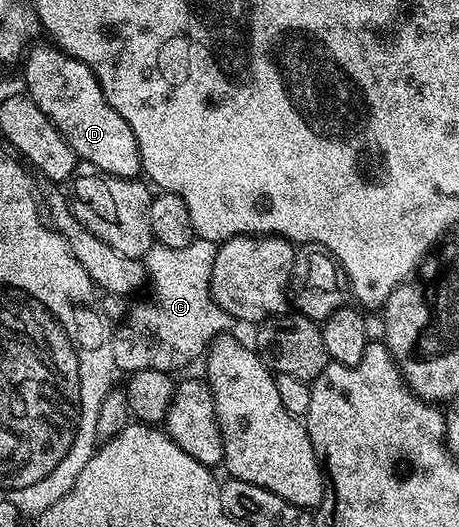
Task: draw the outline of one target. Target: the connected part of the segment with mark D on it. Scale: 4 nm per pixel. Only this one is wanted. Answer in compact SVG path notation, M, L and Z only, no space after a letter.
M32 44L22 62L22 84L26 96L31 98L41 111L61 131L61 135L73 147L76 158L80 162L92 161L98 172L112 177L131 179L140 172L139 144L131 136L129 123L109 107L93 71L76 57L71 57L54 44Z

